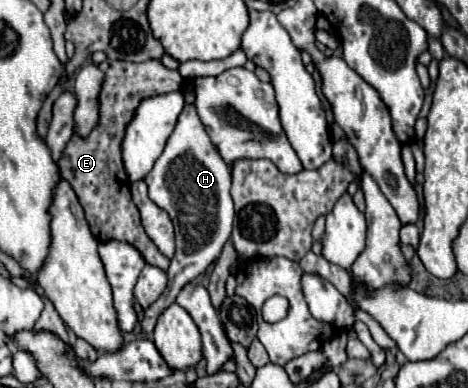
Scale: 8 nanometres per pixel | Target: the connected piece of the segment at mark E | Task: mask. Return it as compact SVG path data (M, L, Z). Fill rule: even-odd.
M106 59L100 63L100 69L104 71L106 79L100 93L100 125L86 137L80 139L78 135L72 135L70 143L66 145L62 159L60 159L60 173L62 177L72 185L76 191L80 205L84 207L86 221L90 225L90 231L98 241L126 241L134 245L148 265L160 267L162 271L168 271L170 259L154 247L154 241L146 235L140 213L130 197L130 181L124 173L122 155L120 155L120 143L124 139L124 129L134 117L136 107L142 99L150 95L180 91L184 85L184 79L178 71L166 69L160 61L150 59L146 63L126 63L126 61L112 61Z

